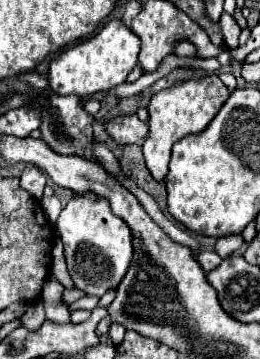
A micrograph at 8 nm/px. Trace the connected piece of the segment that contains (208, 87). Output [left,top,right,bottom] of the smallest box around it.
[143,75,231,181]

